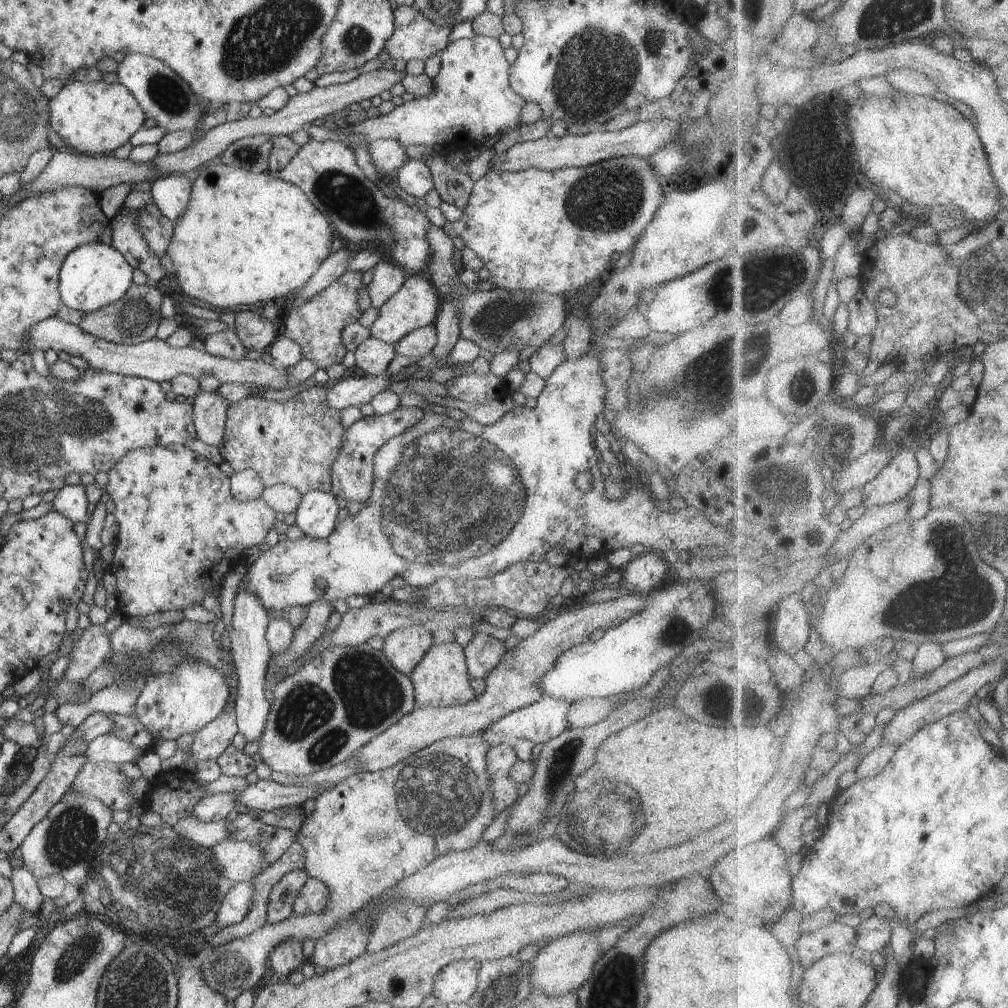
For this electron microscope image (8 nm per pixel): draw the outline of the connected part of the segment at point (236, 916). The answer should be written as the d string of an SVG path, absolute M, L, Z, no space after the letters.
M235 883L218 909L215 924L220 929L223 929L242 922L242 919L250 910L252 898L254 898L254 886L252 883Z

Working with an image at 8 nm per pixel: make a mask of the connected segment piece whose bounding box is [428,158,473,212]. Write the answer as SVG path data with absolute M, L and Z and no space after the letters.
M440 158L429 160L428 164L435 184L434 189L440 198L463 212L472 192L472 178L465 169L452 168Z

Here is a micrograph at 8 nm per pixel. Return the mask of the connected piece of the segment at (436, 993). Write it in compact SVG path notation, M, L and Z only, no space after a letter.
M474 959L457 960L441 968L434 977L432 1001L467 1003L477 989L478 971L482 962Z

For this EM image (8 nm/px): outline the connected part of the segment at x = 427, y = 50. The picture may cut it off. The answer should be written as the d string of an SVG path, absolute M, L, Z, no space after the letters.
M414 4L393 10L395 29L386 41L386 52L395 60L426 60L450 44L452 25L439 25L417 10Z

